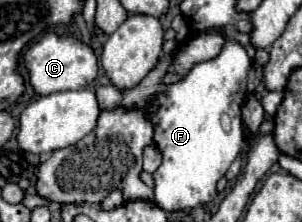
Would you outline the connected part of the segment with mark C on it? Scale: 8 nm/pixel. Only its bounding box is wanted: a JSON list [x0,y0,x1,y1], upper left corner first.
[23,31,97,95]

